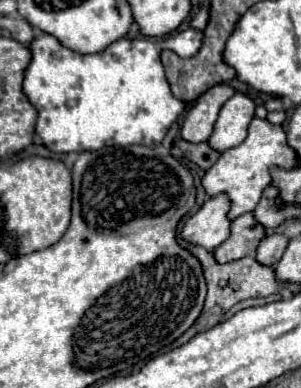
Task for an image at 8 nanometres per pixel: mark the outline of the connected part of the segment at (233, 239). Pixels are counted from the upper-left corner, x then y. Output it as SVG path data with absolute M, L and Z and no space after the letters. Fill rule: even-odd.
M241 214L231 222L231 236L213 250L213 256L219 264L239 260L247 252L257 250L263 238L265 238L265 228L253 218L253 214Z

